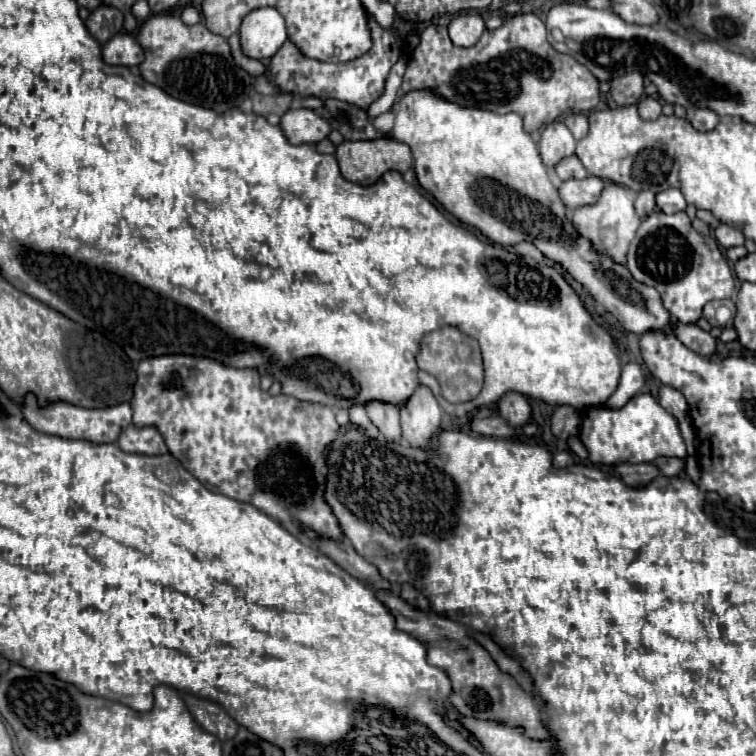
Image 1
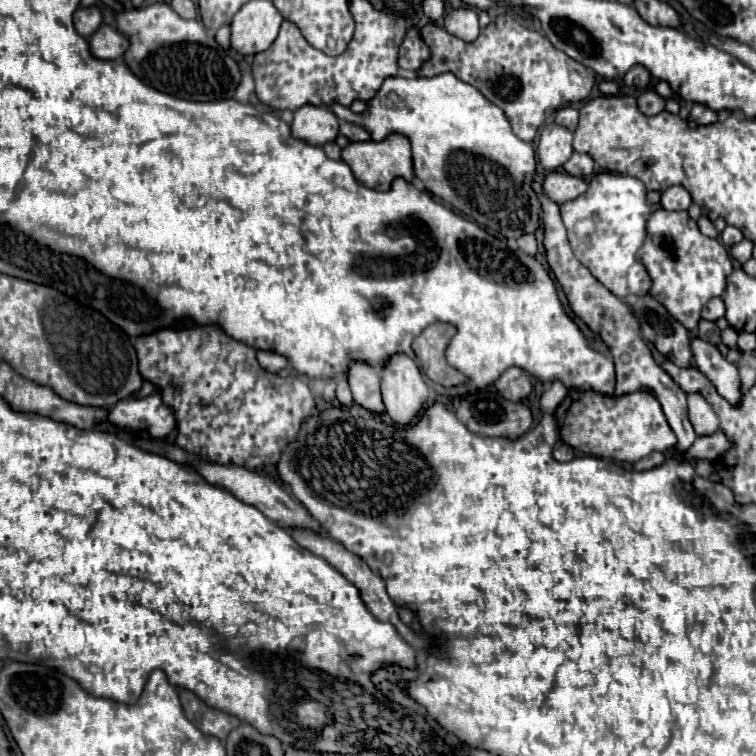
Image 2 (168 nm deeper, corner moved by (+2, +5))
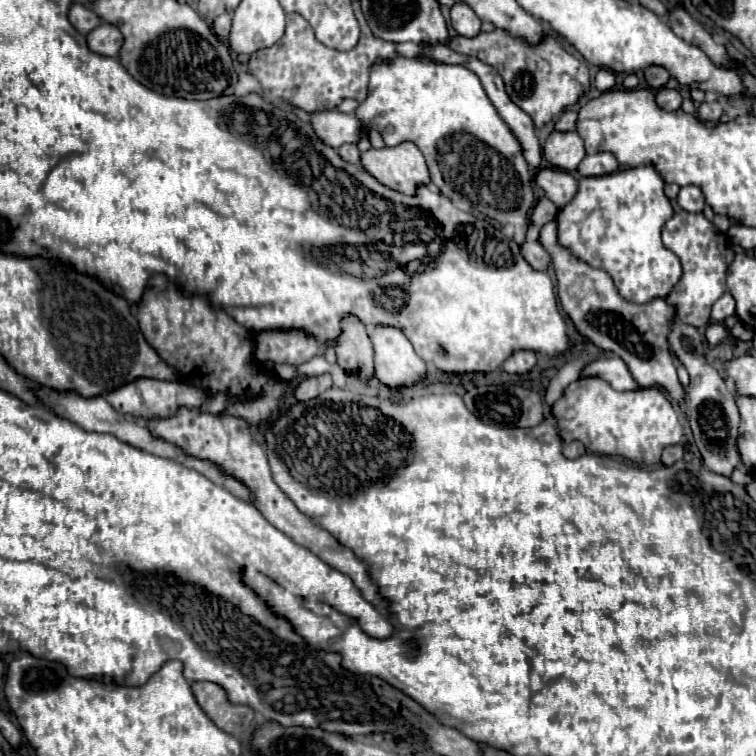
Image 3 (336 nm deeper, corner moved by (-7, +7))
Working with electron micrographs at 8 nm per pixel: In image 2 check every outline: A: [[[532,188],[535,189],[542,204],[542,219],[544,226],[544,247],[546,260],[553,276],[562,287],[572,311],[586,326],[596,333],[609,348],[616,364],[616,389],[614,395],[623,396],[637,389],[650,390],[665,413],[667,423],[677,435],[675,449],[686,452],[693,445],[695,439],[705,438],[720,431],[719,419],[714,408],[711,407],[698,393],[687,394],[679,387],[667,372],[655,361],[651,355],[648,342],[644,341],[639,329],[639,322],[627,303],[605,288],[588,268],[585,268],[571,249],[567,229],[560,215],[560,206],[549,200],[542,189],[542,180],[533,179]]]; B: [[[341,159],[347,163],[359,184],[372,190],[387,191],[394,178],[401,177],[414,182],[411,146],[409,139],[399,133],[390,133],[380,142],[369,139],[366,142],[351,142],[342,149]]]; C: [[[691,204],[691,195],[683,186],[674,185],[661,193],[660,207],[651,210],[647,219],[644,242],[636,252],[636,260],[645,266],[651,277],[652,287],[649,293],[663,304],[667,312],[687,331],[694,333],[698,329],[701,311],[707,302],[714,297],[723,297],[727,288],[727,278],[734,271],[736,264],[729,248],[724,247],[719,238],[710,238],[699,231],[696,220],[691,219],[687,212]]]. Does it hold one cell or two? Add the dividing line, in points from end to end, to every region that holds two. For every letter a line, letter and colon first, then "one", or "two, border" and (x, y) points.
A: two, border (687, 394), (688, 419), (698, 437)
B: one
C: two, border (660, 207), (668, 210), (686, 211)

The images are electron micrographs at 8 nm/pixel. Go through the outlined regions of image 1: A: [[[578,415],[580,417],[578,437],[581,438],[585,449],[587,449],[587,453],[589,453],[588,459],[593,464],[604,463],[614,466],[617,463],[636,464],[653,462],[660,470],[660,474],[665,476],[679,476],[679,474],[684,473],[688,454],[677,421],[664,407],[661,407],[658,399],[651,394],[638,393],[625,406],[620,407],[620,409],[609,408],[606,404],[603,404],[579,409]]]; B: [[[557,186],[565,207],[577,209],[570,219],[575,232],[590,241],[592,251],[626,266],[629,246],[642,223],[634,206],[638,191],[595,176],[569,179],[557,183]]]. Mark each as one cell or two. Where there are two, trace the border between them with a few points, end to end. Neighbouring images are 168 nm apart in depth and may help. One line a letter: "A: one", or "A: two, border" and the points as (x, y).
A: two, border (686, 457), (658, 456), (651, 461)
B: two, border (605, 181), (595, 201), (591, 204), (582, 204), (576, 208)

